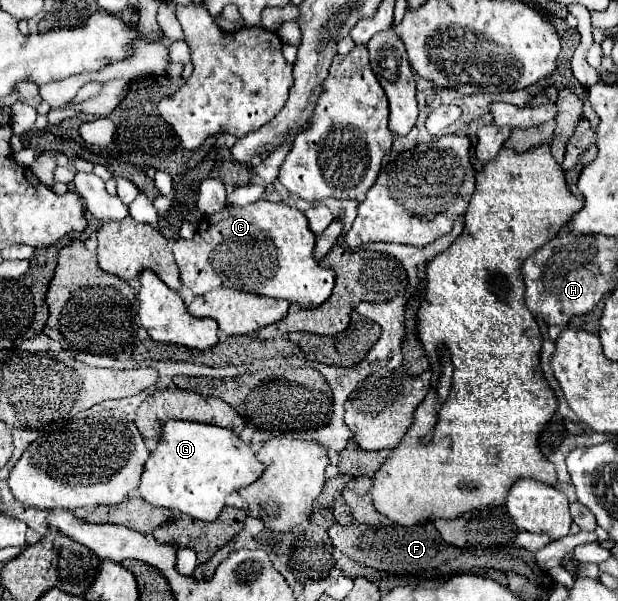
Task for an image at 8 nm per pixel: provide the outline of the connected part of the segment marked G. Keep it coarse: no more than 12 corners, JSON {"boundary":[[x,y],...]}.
{"boundary":[[167,421],[137,497],[213,521],[263,469],[231,429]]}

